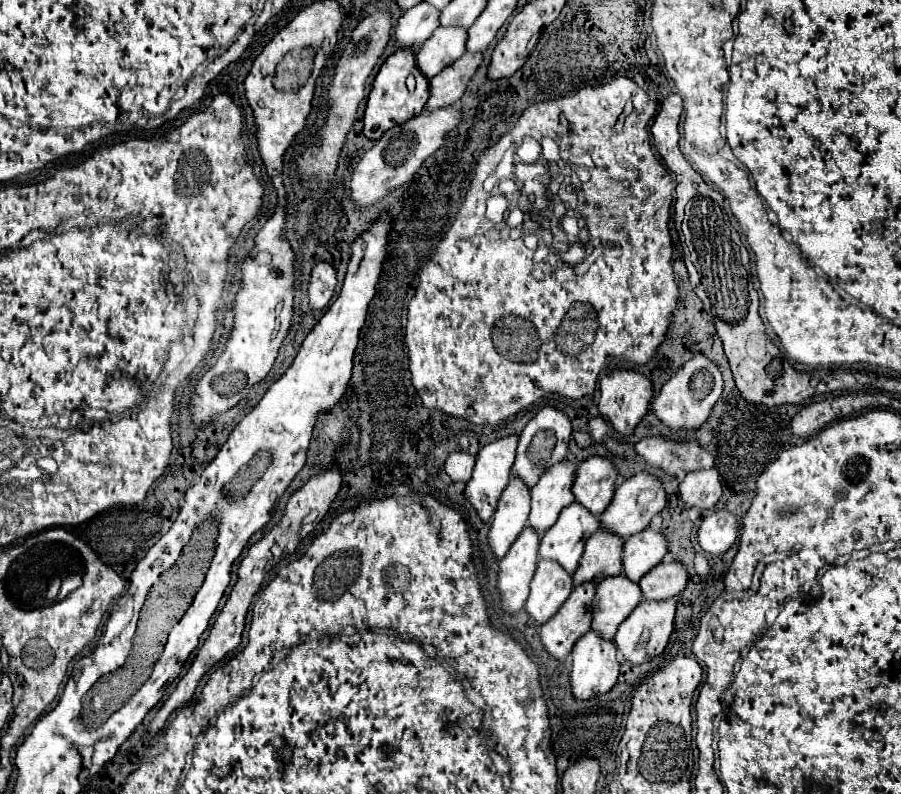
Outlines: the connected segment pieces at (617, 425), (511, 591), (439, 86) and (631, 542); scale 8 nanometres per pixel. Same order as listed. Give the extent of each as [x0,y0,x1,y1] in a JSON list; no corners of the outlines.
[[598,371,652,435],[496,529,538,615],[426,53,482,111],[622,529,666,583]]

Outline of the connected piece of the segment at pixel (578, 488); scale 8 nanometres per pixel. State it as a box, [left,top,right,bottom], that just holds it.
[572,457,618,517]

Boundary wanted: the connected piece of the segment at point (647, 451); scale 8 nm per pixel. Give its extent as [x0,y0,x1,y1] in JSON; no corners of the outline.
[634,435,714,477]

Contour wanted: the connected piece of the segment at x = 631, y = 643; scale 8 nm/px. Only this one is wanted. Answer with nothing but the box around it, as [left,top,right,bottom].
[614,597,676,665]

